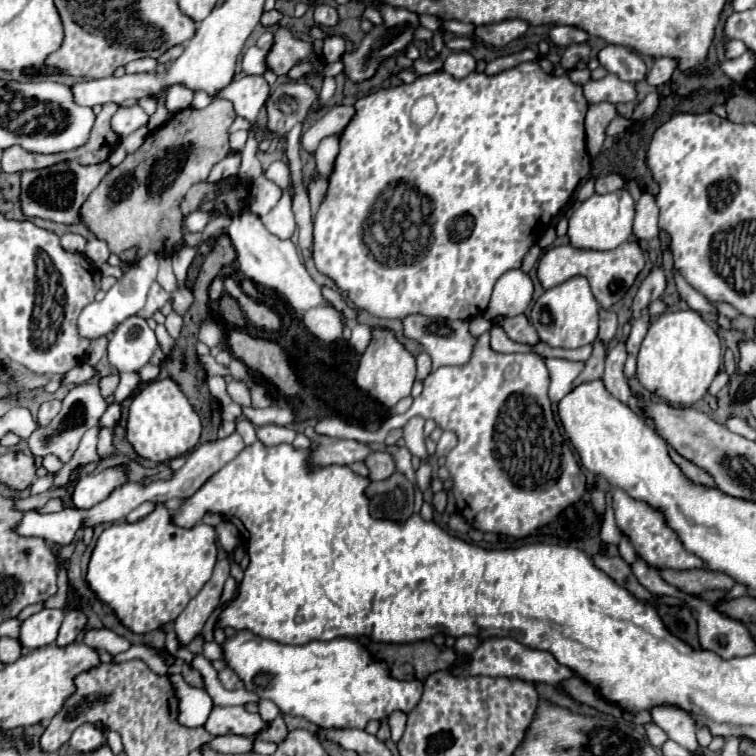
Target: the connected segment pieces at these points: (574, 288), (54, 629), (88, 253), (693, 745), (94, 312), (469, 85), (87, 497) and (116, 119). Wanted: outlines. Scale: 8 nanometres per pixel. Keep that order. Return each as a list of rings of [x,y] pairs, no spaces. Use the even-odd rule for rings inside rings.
[[[572,277],[562,285],[544,291],[532,307],[530,321],[538,331],[538,337],[550,347],[576,349],[592,343],[598,335],[598,303],[590,291],[586,277]]]
[[[42,609],[30,615],[20,625],[20,635],[18,635],[20,645],[26,649],[38,649],[38,647],[54,643],[58,637],[62,619],[64,619],[62,609]]]
[[[94,237],[94,239],[90,239],[90,241],[86,243],[84,257],[88,257],[88,261],[92,261],[92,265],[100,267],[102,263],[108,261],[108,257],[110,257],[110,249],[108,249],[108,245],[106,245],[104,241],[100,241],[100,239]]]
[[[656,705],[650,709],[652,721],[668,735],[668,739],[676,741],[678,745],[694,751],[698,749],[698,741],[696,741],[696,721],[694,717],[674,705]]]
[[[148,253],[146,257],[142,257],[138,263],[134,263],[130,267],[128,273],[124,273],[114,287],[106,293],[106,297],[102,301],[94,301],[90,303],[78,317],[78,333],[80,337],[88,337],[88,339],[98,339],[102,335],[108,335],[110,331],[114,331],[124,319],[136,315],[144,303],[146,303],[146,293],[150,289],[150,285],[156,281],[156,271],[158,271],[158,255],[156,253]]]
[[[520,63],[518,67],[502,71],[494,77],[474,71],[464,79],[454,79],[444,71],[438,71],[432,75],[422,75],[410,85],[376,91],[368,97],[358,99],[354,107],[356,107],[356,117],[350,121],[350,125],[340,137],[340,153],[336,157],[328,193],[314,217],[314,263],[318,271],[330,277],[358,309],[364,309],[374,317],[402,319],[410,313],[420,313],[440,319],[470,319],[482,315],[484,309],[488,309],[494,283],[506,271],[518,269],[522,265],[524,255],[540,239],[540,235],[544,235],[552,217],[570,201],[576,185],[579,185],[581,179],[584,179],[590,171],[590,155],[586,151],[586,133],[584,133],[584,117],[588,111],[588,103],[582,95],[582,87],[572,83],[568,75],[554,77],[544,73],[538,63]],[[378,197],[380,197],[380,215],[374,211]],[[462,215],[472,219],[470,237],[466,237],[464,241],[452,241],[448,233],[448,221]]]
[[[114,465],[114,467],[104,469],[102,473],[84,475],[74,489],[72,501],[80,509],[94,507],[96,503],[104,501],[116,487],[126,483],[126,479],[128,479],[128,467],[126,465]]]
[[[132,105],[132,107],[120,107],[116,111],[116,115],[112,117],[112,129],[124,139],[126,135],[130,135],[132,131],[136,131],[138,127],[148,123],[148,115],[144,113],[144,109],[140,105]]]

